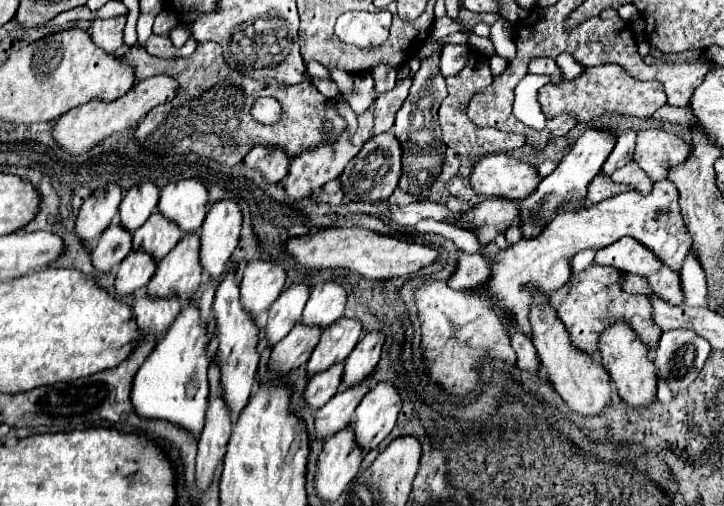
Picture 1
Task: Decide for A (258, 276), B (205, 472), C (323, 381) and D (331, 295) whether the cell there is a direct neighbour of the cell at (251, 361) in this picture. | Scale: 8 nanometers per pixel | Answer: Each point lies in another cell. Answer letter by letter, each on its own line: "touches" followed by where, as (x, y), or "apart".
A: touches (243, 304)
B: touches (224, 398)
C: apart
D: apart

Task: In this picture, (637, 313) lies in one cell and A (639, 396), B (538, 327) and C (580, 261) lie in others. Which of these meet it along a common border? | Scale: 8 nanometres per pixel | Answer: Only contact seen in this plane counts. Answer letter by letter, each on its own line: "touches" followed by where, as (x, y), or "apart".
A: touches (631, 327)
B: touches (570, 337)
C: touches (582, 269)

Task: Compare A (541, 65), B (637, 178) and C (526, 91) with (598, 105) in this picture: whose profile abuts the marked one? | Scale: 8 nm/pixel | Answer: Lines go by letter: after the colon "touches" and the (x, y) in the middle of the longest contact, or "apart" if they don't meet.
A: touches (556, 84)
B: apart
C: touches (539, 101)

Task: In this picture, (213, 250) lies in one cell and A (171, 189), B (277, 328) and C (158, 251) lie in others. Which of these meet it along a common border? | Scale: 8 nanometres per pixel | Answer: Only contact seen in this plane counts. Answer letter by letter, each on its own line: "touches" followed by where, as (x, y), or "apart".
A: touches (204, 216)
B: apart
C: apart

